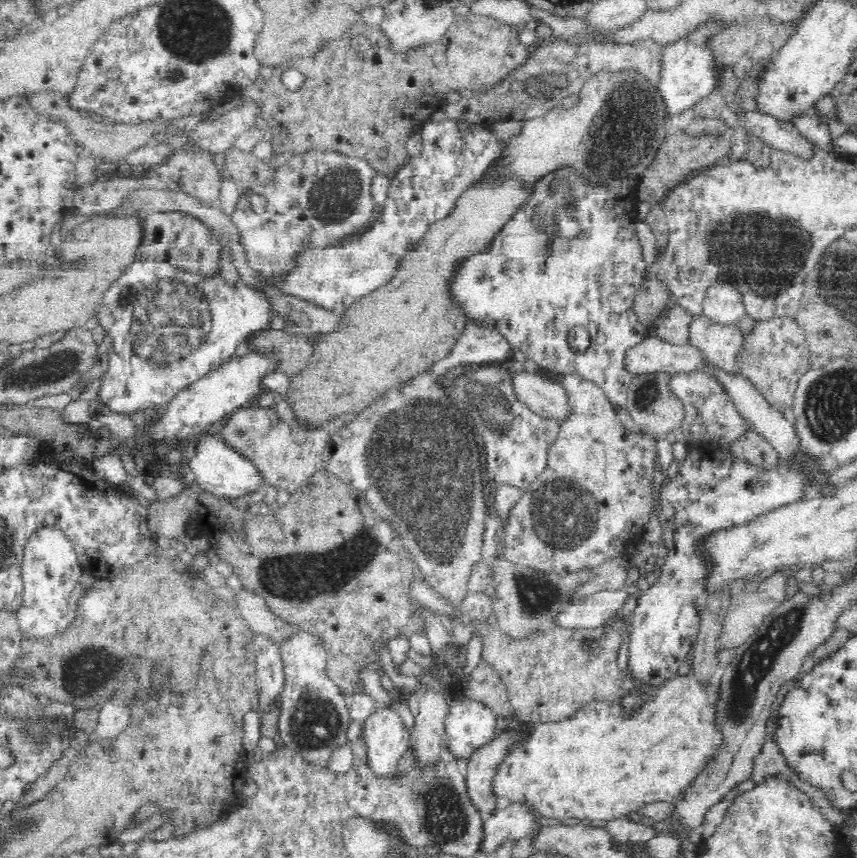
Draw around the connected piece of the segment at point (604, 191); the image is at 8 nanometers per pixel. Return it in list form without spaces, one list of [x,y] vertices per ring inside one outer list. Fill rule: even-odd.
[[[568,170],[564,178],[560,178],[560,180],[566,180],[568,184],[567,193],[564,191],[559,192],[548,199],[548,188],[541,186],[535,198],[530,200],[530,204],[526,208],[522,208],[522,211],[514,216],[514,220],[507,224],[502,235],[496,236],[496,240],[492,242],[492,247],[488,252],[480,254],[478,257],[473,257],[461,265],[461,270],[453,281],[453,296],[468,311],[471,322],[500,332],[506,338],[506,341],[510,343],[512,349],[518,348],[518,350],[521,350],[526,358],[532,360],[538,368],[548,368],[548,370],[561,372],[564,375],[576,373],[582,378],[596,383],[605,392],[614,410],[627,410],[627,388],[632,382],[633,374],[628,371],[628,365],[625,363],[626,355],[630,348],[635,347],[649,334],[640,323],[633,308],[635,295],[645,282],[646,268],[648,266],[643,258],[642,247],[634,227],[637,221],[636,205],[638,199],[636,189],[638,184],[633,184],[629,180],[620,180],[620,182],[606,184],[603,187],[592,187],[580,180],[579,174],[572,170]],[[573,327],[583,327],[590,334],[591,345],[584,352],[576,352],[566,343],[567,336]]]

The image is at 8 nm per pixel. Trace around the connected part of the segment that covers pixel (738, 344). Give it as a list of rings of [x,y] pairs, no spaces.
[[[702,314],[695,316],[689,331],[688,342],[699,348],[713,366],[740,375],[738,356],[746,339],[738,326],[722,326]]]

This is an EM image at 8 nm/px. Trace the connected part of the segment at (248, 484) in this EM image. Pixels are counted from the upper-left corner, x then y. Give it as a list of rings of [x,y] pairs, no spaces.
[[[204,432],[197,446],[196,456],[184,460],[184,467],[189,471],[192,482],[204,491],[211,492],[218,497],[244,497],[260,488],[261,477],[253,464],[246,460],[239,452],[232,450],[218,436],[211,432]]]

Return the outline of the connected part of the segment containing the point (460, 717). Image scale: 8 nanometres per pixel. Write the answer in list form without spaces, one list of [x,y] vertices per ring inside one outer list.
[[[464,697],[460,700],[449,701],[444,740],[449,743],[450,755],[456,759],[457,763],[463,765],[476,753],[478,748],[485,746],[495,738],[498,732],[496,720],[496,713],[480,701]]]

